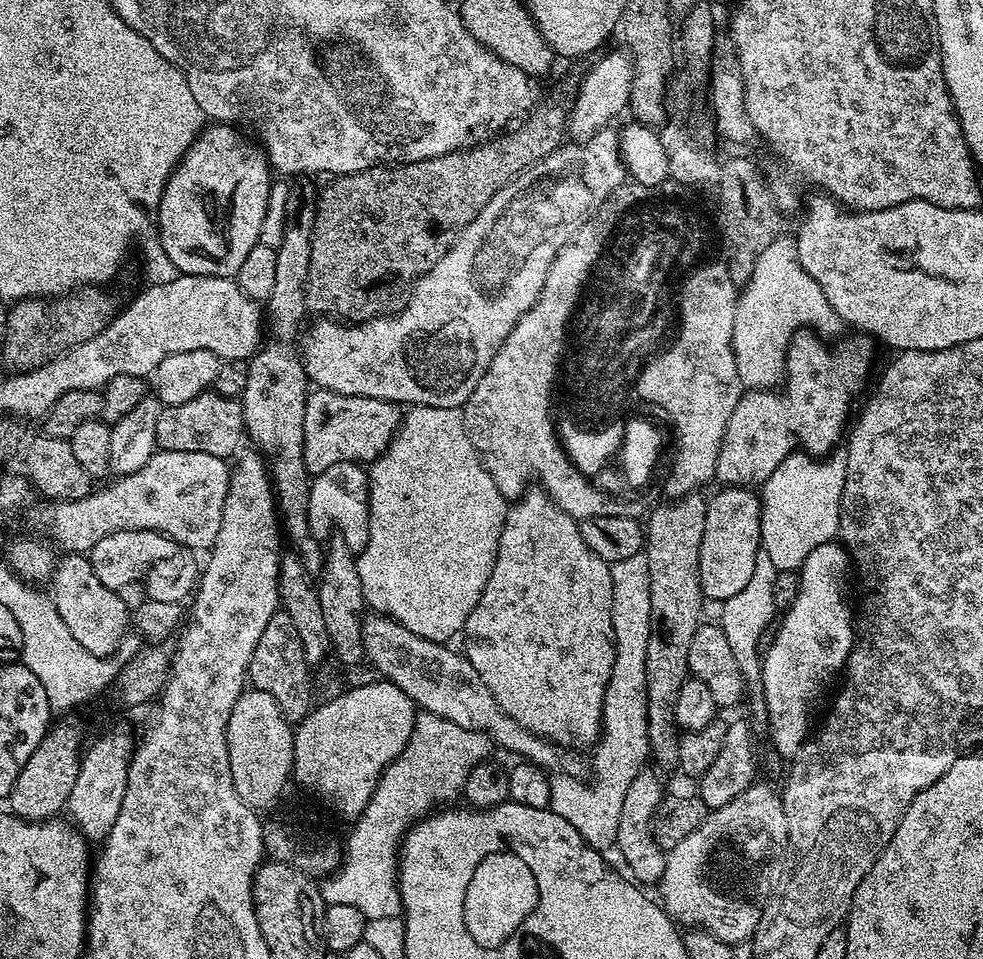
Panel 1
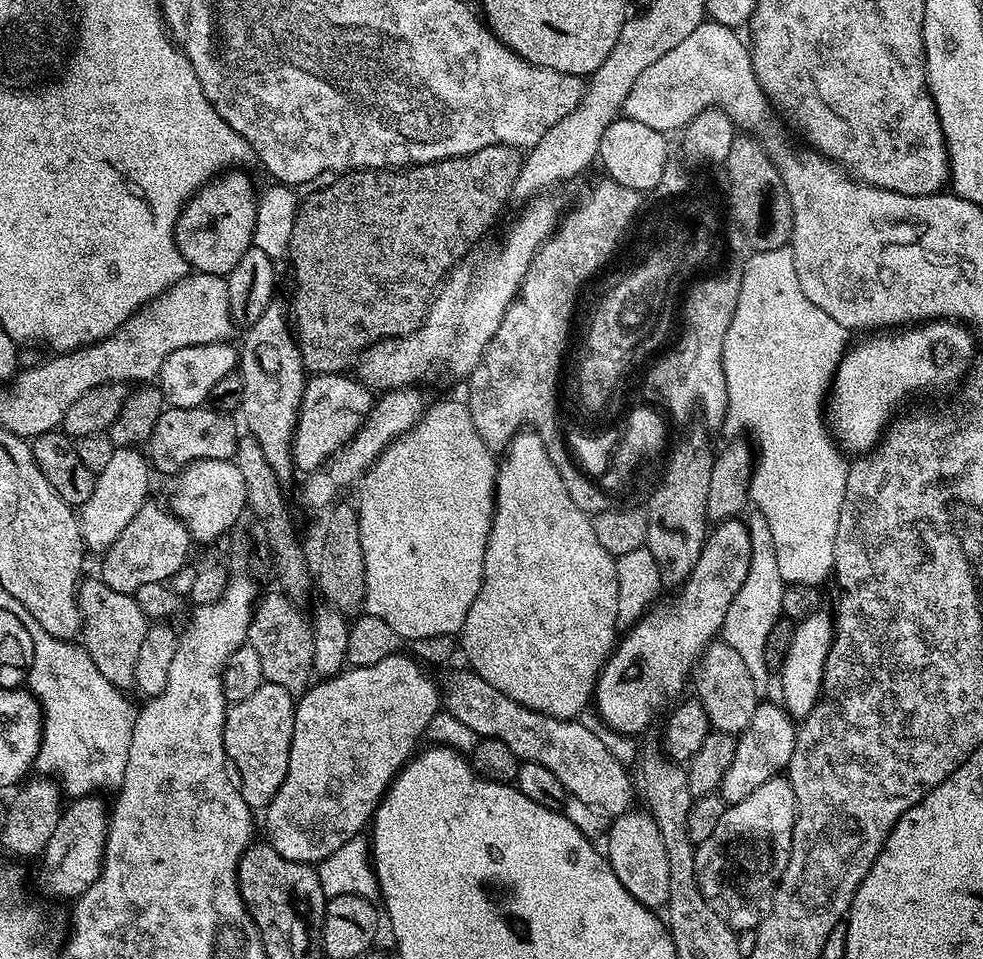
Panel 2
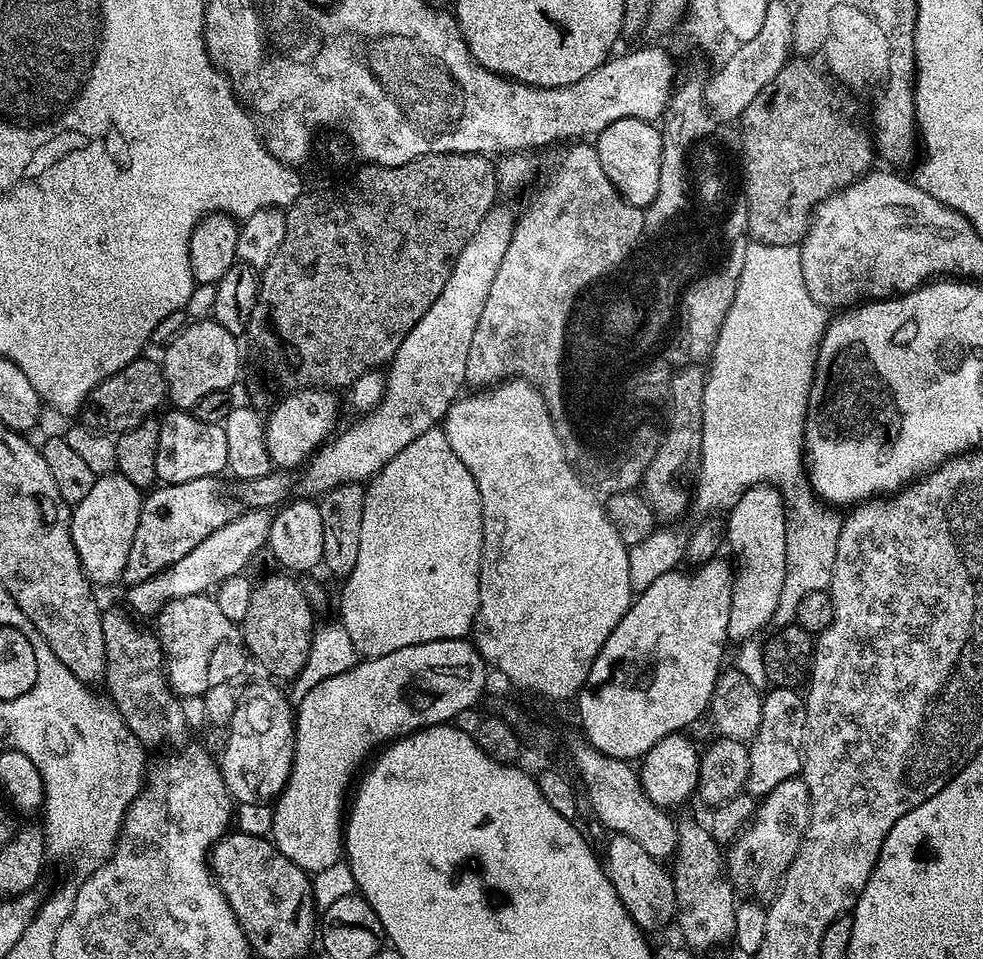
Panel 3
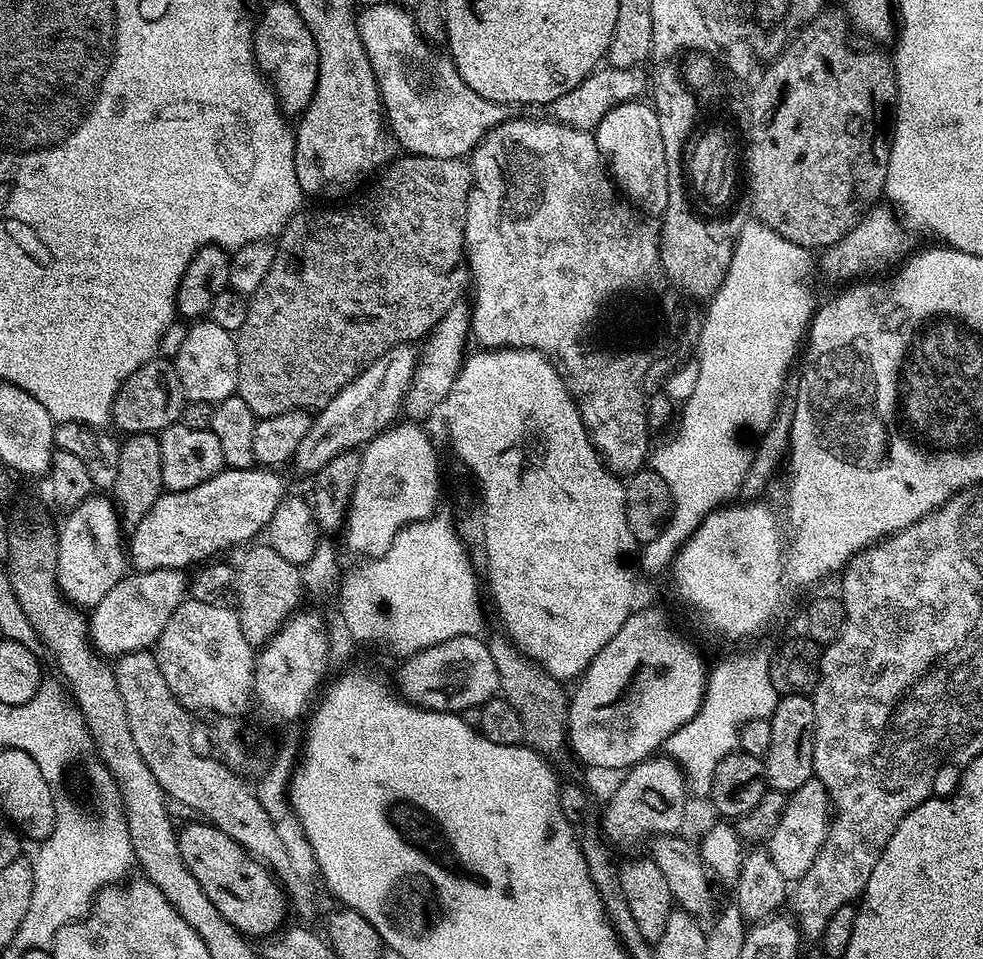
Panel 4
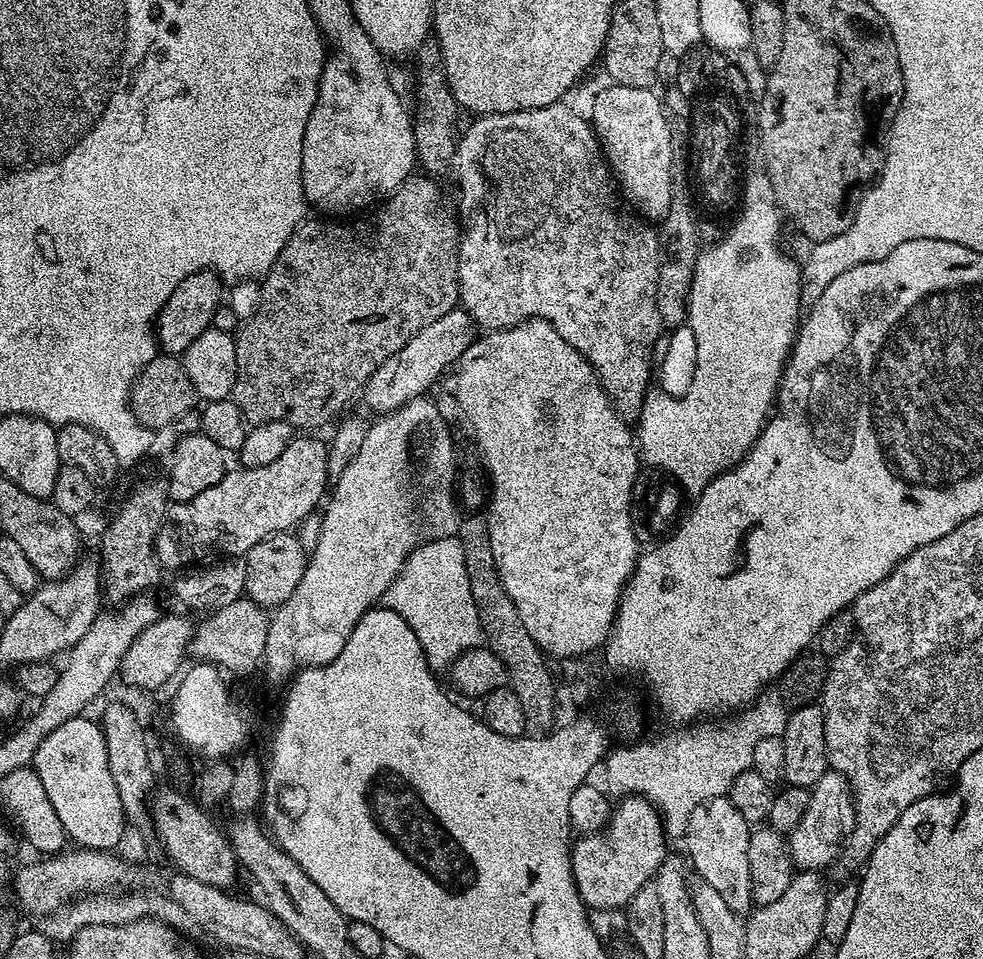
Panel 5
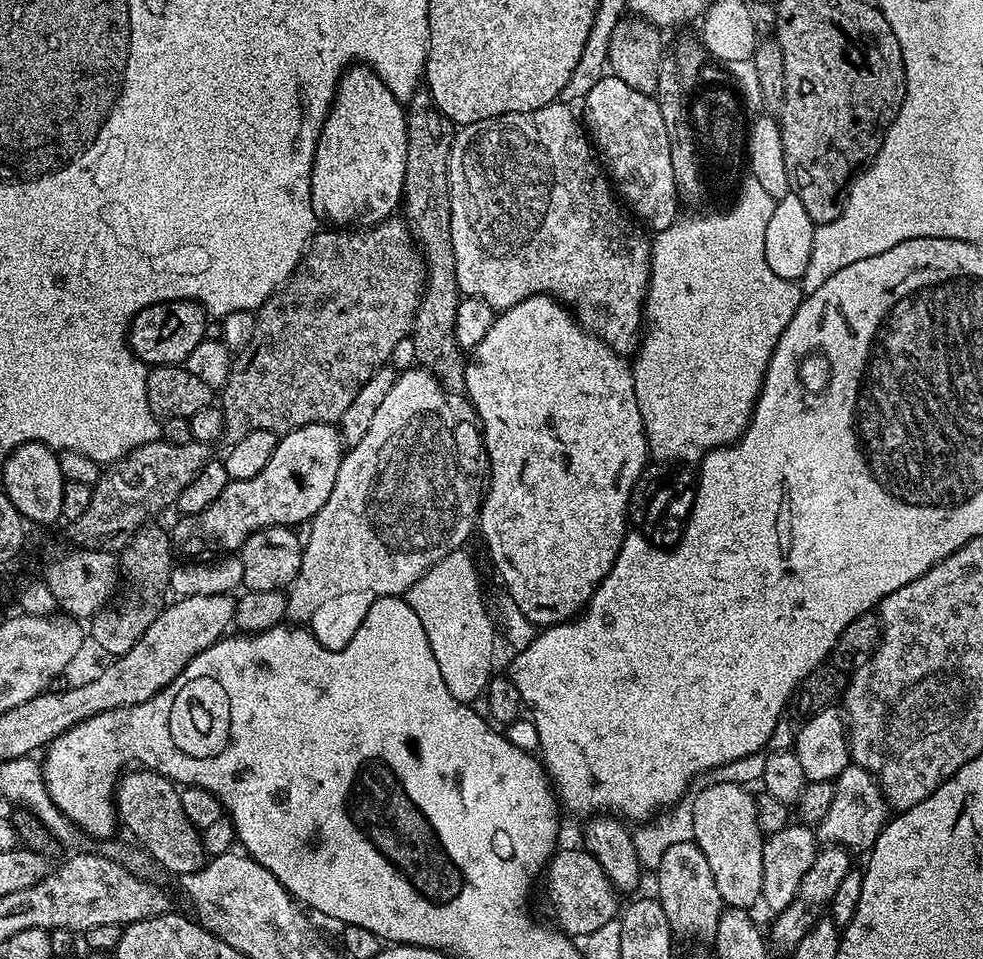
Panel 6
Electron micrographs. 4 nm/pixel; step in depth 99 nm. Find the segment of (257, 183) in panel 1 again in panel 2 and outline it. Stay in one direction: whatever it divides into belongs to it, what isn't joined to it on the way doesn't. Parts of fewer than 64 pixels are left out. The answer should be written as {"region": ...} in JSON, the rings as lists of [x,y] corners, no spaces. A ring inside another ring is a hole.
{"region":[[[225,170],[219,176],[212,177],[185,202],[176,223],[176,245],[182,258],[186,258],[189,269],[227,277],[228,272],[238,266],[238,258],[253,247],[257,199],[258,192],[252,189],[252,180],[244,170]]]}

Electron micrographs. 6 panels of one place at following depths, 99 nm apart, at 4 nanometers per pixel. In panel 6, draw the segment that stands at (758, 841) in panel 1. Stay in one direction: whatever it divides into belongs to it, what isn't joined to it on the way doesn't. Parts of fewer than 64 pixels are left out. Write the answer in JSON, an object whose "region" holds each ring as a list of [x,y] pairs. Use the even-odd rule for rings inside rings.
{"region":[[[850,762],[846,770],[842,770],[835,785],[834,802],[830,802],[830,810],[826,810],[826,818],[822,818],[818,825],[819,839],[825,845],[842,844],[857,853],[858,851],[861,854],[867,853],[890,819],[888,801],[884,798],[880,783],[862,766]]]}

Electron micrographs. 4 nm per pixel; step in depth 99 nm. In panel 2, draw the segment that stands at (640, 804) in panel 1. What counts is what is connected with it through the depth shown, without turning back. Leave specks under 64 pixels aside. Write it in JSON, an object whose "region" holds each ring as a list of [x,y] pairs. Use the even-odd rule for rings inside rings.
{"region":[[[636,811],[623,812],[607,825],[608,865],[612,867],[614,874],[618,874],[618,882],[622,882],[622,886],[626,886],[626,890],[630,890],[630,894],[634,894],[638,902],[642,902],[642,906],[660,910],[670,898],[670,858],[666,858],[666,846],[651,812]]]}

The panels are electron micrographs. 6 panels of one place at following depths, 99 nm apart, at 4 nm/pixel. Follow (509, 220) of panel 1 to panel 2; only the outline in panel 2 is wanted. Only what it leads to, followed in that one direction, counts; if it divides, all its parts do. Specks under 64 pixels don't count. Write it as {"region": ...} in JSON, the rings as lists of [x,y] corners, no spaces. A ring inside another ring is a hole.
{"region":[[[536,208],[529,210],[525,216],[520,216],[508,228],[508,233],[500,240],[500,245],[475,268],[469,262],[457,263],[456,267],[448,273],[443,284],[440,285],[435,296],[432,297],[432,305],[428,308],[428,315],[424,317],[417,332],[411,336],[397,336],[394,340],[380,340],[371,348],[361,352],[355,361],[355,375],[361,384],[369,390],[391,390],[393,388],[406,388],[409,386],[424,386],[427,380],[433,380],[436,384],[452,384],[455,380],[467,381],[472,371],[478,366],[486,346],[494,338],[506,310],[512,305],[528,267],[540,245],[556,231],[558,227],[557,217],[540,216]]]}

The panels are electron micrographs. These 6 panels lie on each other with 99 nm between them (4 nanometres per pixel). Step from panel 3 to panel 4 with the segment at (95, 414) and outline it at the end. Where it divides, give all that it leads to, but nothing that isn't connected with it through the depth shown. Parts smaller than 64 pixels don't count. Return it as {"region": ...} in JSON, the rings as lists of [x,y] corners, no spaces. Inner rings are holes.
{"region":[[[153,358],[146,362],[130,378],[122,382],[112,407],[112,424],[120,427],[124,434],[150,432],[159,434],[171,424],[177,423],[183,412],[186,397],[182,382],[176,373],[175,363],[171,359]]]}

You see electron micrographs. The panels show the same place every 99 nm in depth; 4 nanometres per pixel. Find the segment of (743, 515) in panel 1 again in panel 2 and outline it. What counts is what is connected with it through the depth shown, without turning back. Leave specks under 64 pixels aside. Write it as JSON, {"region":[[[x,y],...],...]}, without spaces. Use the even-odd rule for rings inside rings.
{"region":[[[740,518],[719,521],[709,531],[694,570],[677,591],[681,592],[673,600],[661,599],[653,604],[641,620],[631,625],[600,671],[594,708],[596,704],[601,718],[614,731],[628,736],[646,731],[652,719],[669,707],[668,700],[677,699],[676,692],[683,690],[687,680],[689,683],[700,655],[721,635],[726,610],[730,610],[730,602],[734,602],[734,594],[746,582],[749,571],[747,523]]]}

